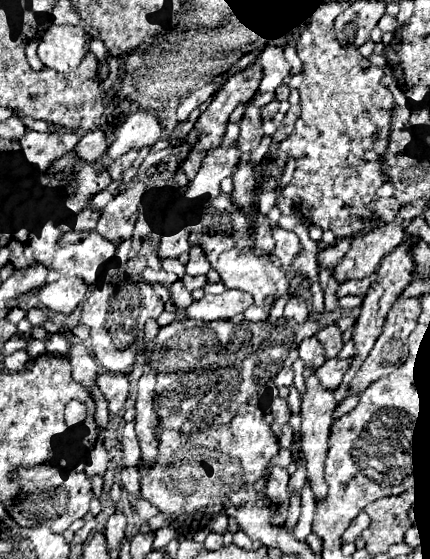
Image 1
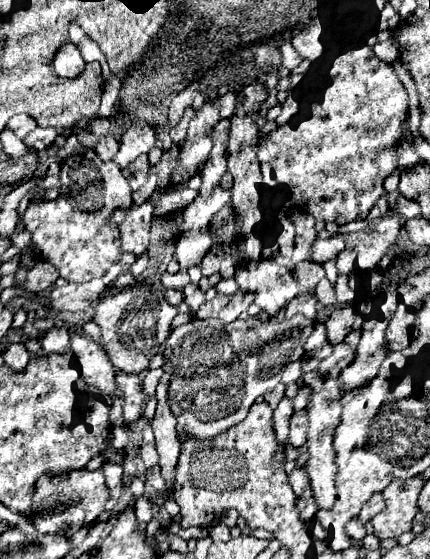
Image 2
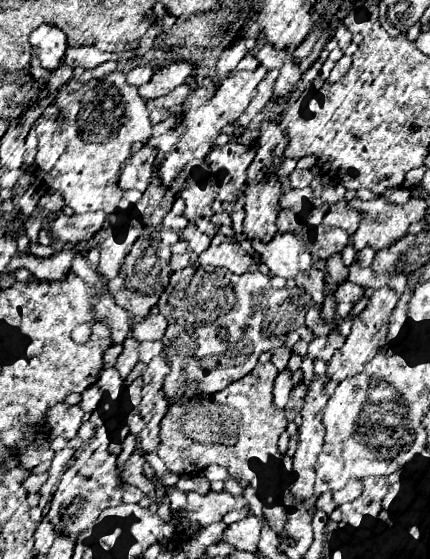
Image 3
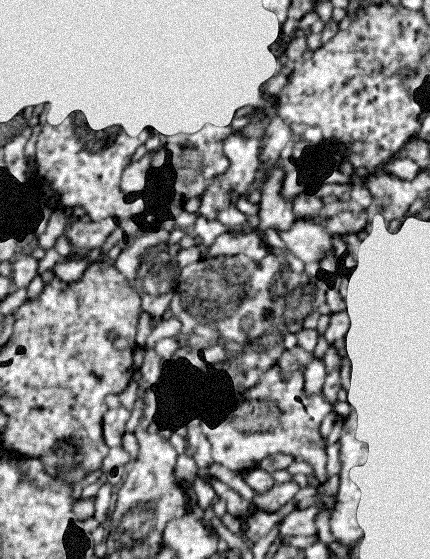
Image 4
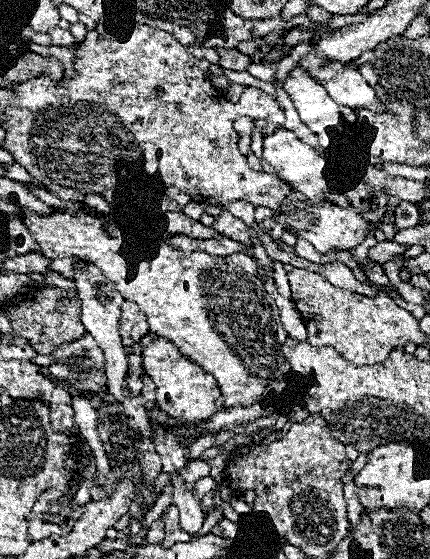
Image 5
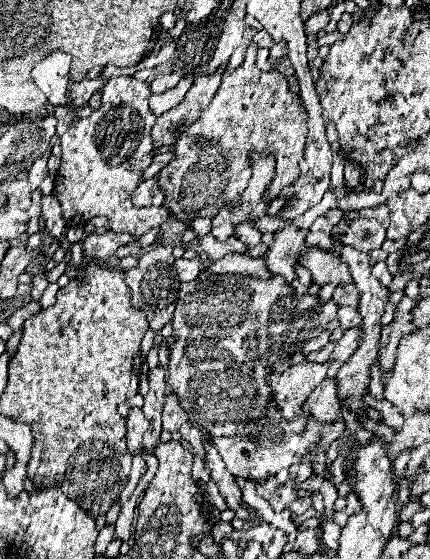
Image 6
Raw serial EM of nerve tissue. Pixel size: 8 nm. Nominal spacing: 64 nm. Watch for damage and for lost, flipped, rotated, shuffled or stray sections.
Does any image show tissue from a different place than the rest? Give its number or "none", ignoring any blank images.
5

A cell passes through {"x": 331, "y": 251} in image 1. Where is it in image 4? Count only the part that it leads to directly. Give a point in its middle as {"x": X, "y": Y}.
{"x": 360, "y": 194}

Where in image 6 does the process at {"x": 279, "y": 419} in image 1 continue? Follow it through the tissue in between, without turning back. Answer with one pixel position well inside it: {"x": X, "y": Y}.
{"x": 323, "y": 405}

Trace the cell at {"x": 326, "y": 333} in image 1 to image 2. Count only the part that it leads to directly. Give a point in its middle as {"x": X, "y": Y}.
{"x": 339, "y": 324}

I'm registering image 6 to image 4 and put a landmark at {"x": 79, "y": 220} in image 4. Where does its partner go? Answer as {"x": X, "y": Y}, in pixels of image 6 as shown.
{"x": 94, "y": 232}

